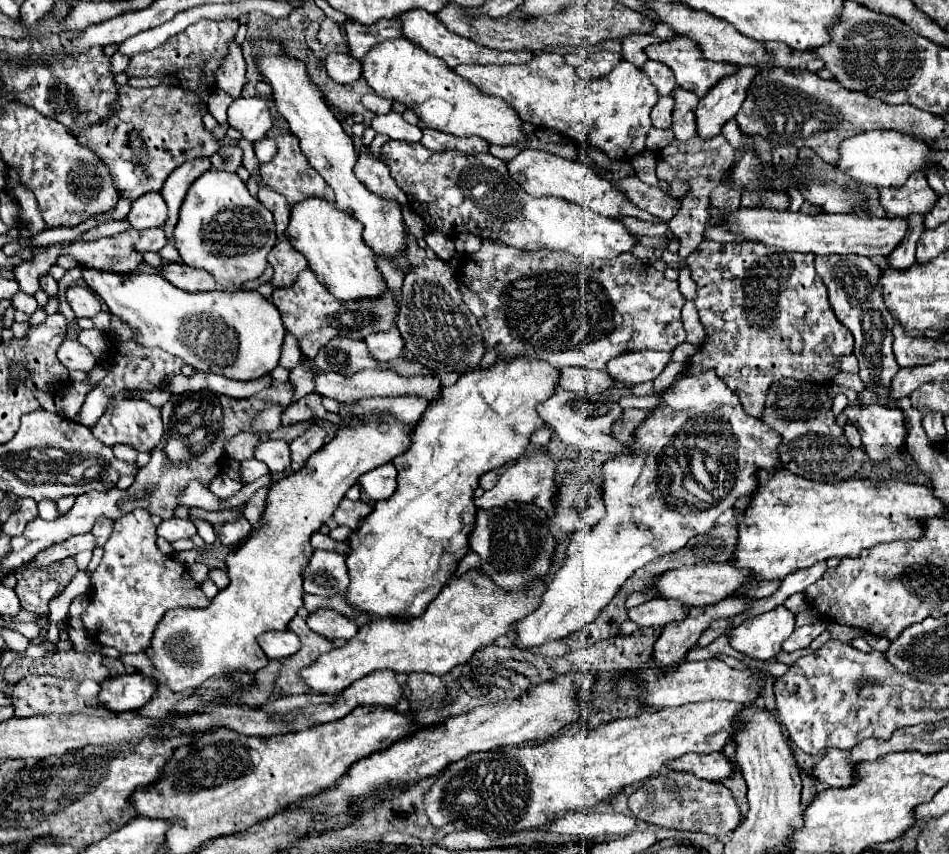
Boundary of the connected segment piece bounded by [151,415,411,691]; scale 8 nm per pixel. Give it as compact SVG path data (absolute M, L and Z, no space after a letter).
M391 415L381 417L381 419L371 419L369 423L355 423L353 419L349 419L345 427L339 429L337 437L331 443L323 445L311 457L311 469L305 465L297 473L283 477L281 481L271 485L269 495L267 495L267 509L263 511L259 525L253 527L253 533L249 535L249 539L243 541L239 549L231 551L225 559L227 573L231 579L229 587L219 591L217 597L211 601L211 605L205 609L167 611L155 629L153 643L151 643L151 651L153 651L151 663L165 677L165 683L169 685L171 691L197 689L211 677L227 677L229 673L235 673L235 671L255 673L269 663L267 655L257 643L257 637L269 629L285 631L289 621L303 607L301 571L305 563L309 561L309 555L313 553L309 545L309 537L313 535L313 531L325 525L325 521L339 507L347 489L363 473L375 469L377 465L385 465L393 461L397 455L407 451L409 435L411 435L411 427L401 425Z

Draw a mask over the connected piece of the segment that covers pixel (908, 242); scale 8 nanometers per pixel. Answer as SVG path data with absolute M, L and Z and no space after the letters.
M921 213L909 215L907 221L909 221L907 237L889 255L889 263L893 263L895 267L909 267L909 263L915 261L915 245L917 245L917 239L921 237L921 233L925 231L925 227L915 227L917 223L923 223L923 215Z

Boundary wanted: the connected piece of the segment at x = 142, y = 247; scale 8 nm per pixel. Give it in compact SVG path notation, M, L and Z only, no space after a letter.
M153 227L153 229L145 229L141 231L141 237L139 241L135 243L135 249L139 253L145 253L145 251L159 251L161 247L165 247L165 235L161 231L161 227Z

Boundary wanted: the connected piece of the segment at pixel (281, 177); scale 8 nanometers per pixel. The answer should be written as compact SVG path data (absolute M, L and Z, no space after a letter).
M291 133L287 135L275 135L273 137L277 143L277 155L263 165L263 175L265 175L265 183L269 183L271 187L275 187L275 191L279 191L281 195L285 195L289 199L289 203L299 203L299 199L305 199L309 195L317 195L317 197L327 197L333 199L333 189L323 181L323 177L309 165L307 157L303 155L301 147L299 147L299 139Z

